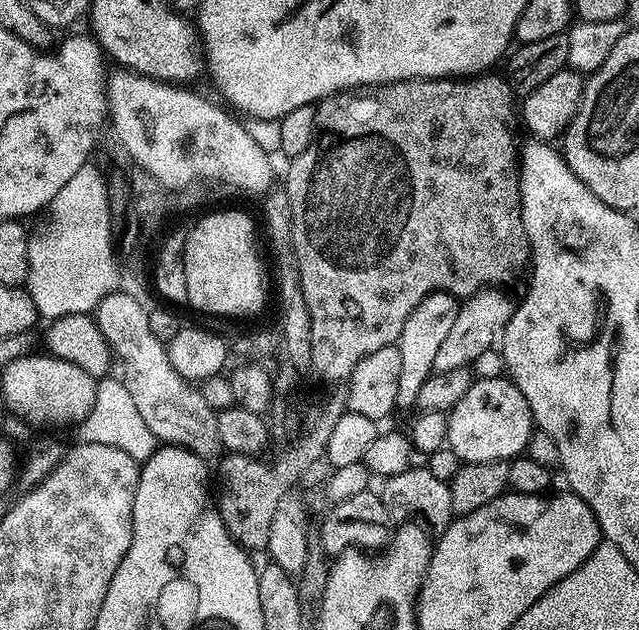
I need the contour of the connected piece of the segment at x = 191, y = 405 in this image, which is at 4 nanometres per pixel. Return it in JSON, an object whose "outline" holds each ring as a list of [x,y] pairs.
{"outline":[[[116,290],[101,300],[93,315],[114,358],[123,366],[122,383],[160,444],[184,447],[205,461],[218,460],[224,445],[217,431],[217,412],[205,403],[198,386],[181,378],[169,365],[167,348],[160,339],[153,337],[148,308],[143,306],[140,300]]]}

